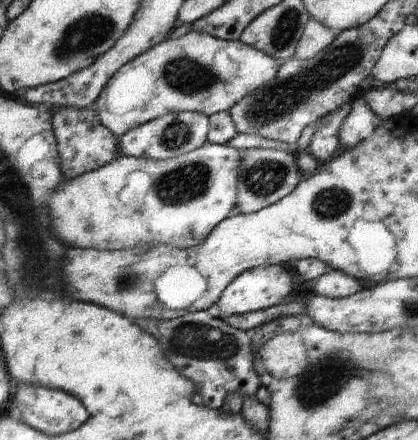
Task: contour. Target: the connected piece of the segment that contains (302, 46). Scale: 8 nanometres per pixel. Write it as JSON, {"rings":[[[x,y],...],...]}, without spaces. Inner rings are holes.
{"rings":[[[309,17],[294,57],[302,61],[315,58],[316,54],[330,46],[335,36],[336,32],[326,29],[314,18]]]}

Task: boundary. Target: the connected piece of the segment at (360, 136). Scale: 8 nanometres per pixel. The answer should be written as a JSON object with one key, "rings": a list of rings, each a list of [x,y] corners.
{"rings":[[[360,94],[352,100],[351,110],[343,119],[343,124],[339,129],[340,145],[346,150],[356,146],[362,140],[369,139],[381,122],[382,120],[372,113]]]}

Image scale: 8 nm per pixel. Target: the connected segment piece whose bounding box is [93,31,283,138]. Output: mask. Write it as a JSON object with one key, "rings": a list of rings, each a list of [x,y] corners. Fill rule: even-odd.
{"rings":[[[190,31],[171,40],[166,38],[124,64],[104,86],[95,101],[99,122],[116,138],[156,118],[183,111],[195,111],[206,117],[230,111],[242,98],[267,86],[279,72],[282,61],[238,41],[224,41],[211,35]],[[216,52],[234,52],[238,70],[230,82],[222,82],[212,72]]]}

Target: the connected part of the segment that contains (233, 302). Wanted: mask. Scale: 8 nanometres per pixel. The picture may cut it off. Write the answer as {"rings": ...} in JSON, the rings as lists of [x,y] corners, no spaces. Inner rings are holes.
{"rings":[[[267,265],[245,271],[234,278],[222,292],[216,309],[228,315],[242,315],[280,305],[293,290],[291,276],[279,265]]]}

